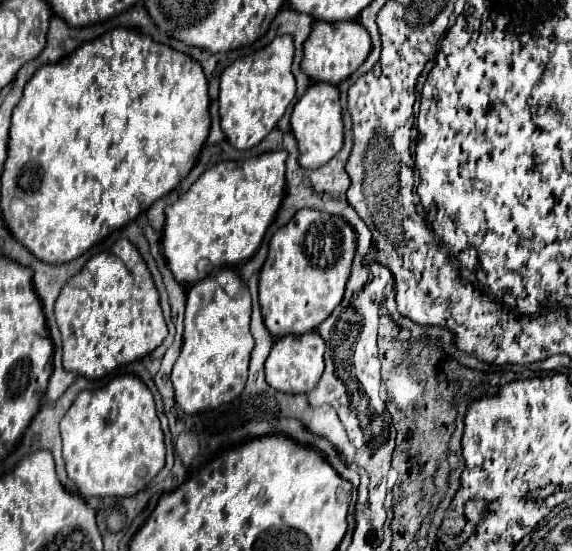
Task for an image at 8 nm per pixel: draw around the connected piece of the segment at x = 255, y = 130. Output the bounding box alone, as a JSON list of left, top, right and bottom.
[220,36,296,150]

